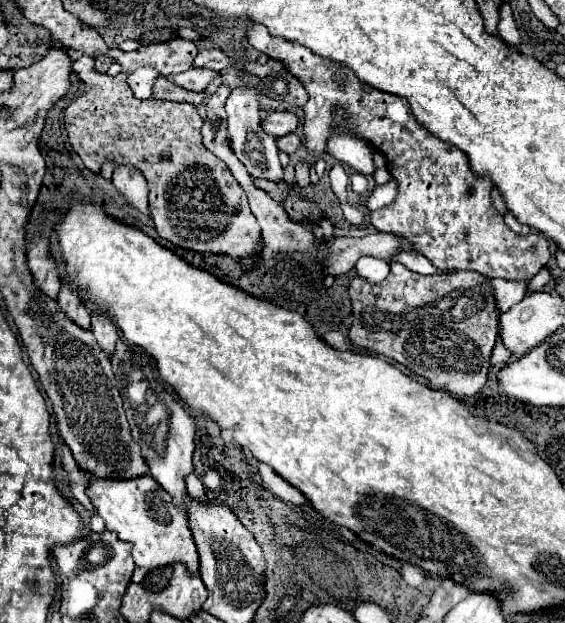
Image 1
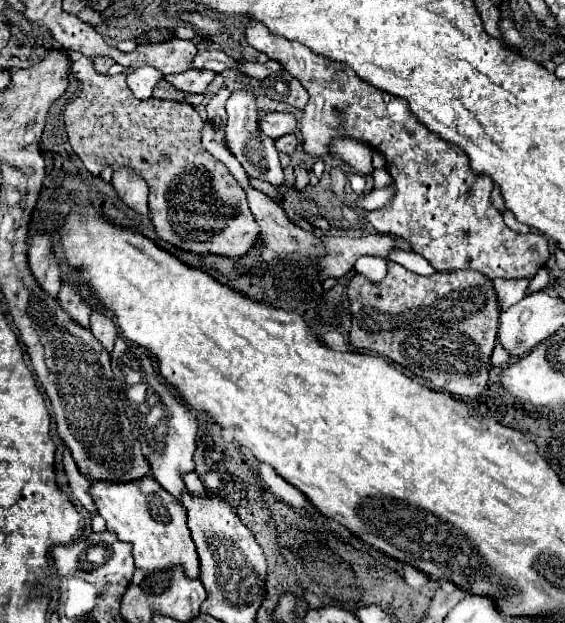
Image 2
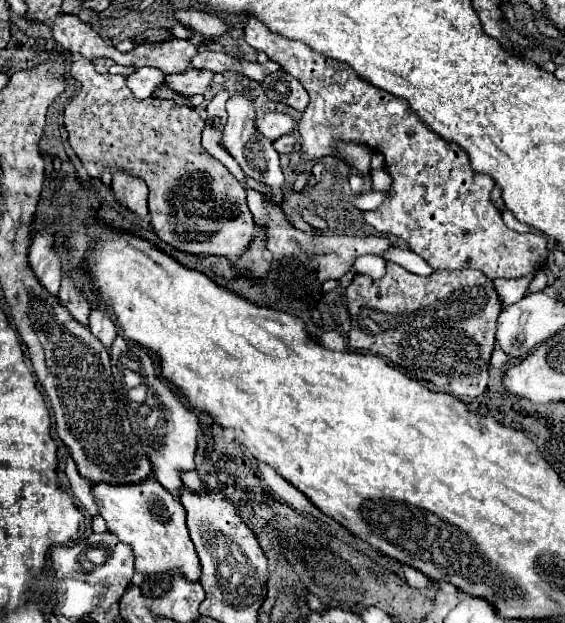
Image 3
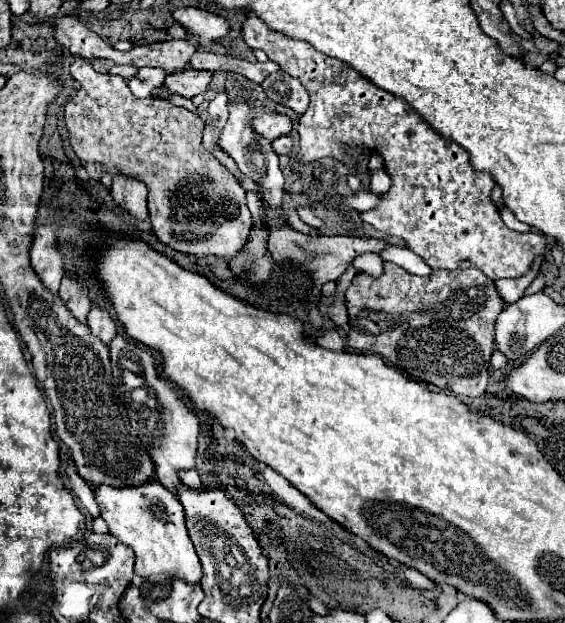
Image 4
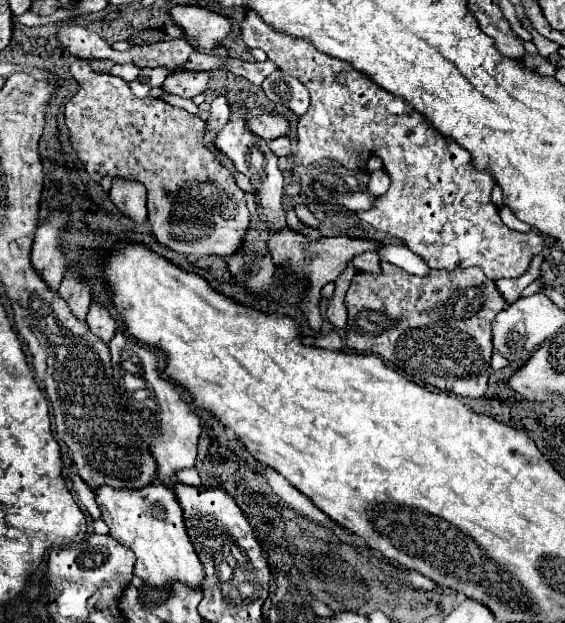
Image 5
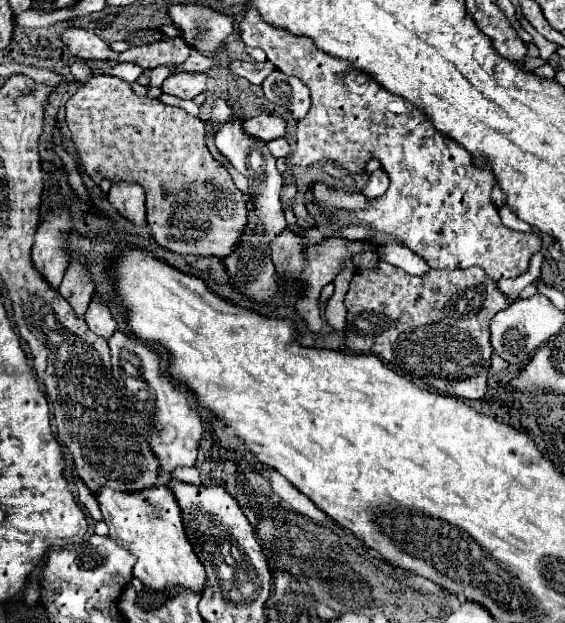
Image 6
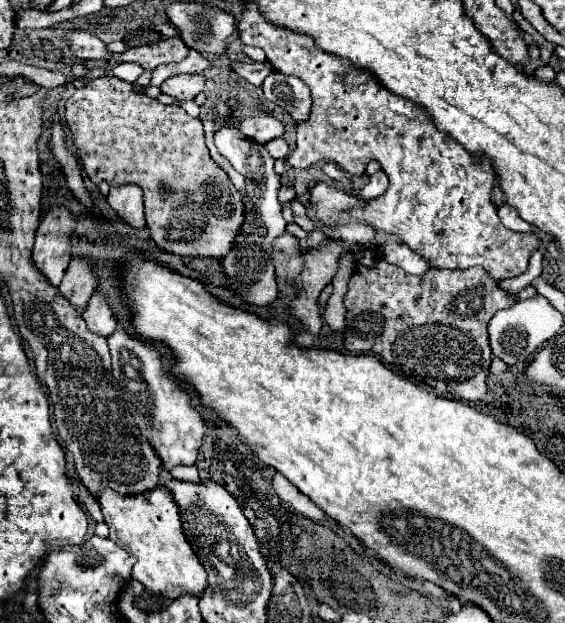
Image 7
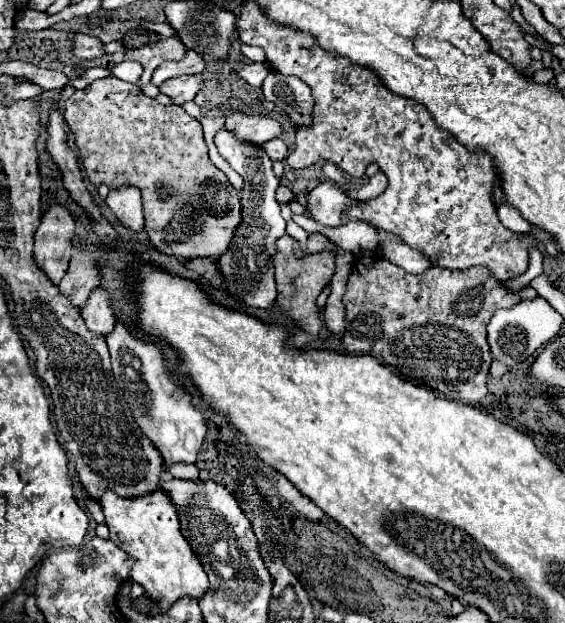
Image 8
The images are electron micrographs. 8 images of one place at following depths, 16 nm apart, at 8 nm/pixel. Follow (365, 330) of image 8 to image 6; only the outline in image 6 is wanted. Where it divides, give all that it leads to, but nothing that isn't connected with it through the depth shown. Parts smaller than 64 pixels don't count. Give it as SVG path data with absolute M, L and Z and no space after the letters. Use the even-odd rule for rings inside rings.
M380 260L376 270L356 268L356 272L350 280L350 286L348 286L348 292L346 292L346 298L344 298L344 306L348 310L348 316L346 316L346 348L352 350L352 352L372 352L380 360L384 360L388 364L394 364L404 374L414 376L414 378L422 378L428 386L440 390L446 396L456 396L456 398L464 398L464 400L482 400L484 394L486 394L486 380L488 380L490 358L492 358L492 346L490 346L490 340L488 340L488 324L498 310L504 310L510 304L512 304L512 300L504 296L504 292L496 286L496 280L488 278L482 268L474 266L474 268L466 268L466 270L430 270L424 276L412 276L412 274L406 274L402 268Z

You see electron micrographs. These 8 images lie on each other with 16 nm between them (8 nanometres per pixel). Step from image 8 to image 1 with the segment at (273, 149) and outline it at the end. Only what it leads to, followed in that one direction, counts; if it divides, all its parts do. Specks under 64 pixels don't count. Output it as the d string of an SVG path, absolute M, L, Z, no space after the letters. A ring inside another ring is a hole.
M294 132L288 134L288 136L284 136L284 138L278 138L278 140L276 140L276 148L278 148L280 152L286 152L286 154L294 154L298 146L300 146L300 138L298 138Z

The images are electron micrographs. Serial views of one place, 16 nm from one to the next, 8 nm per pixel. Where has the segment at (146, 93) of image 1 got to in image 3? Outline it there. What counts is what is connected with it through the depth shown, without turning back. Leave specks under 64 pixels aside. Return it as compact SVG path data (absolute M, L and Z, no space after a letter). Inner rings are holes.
M138 68L136 74L128 78L128 86L136 98L148 98L152 96L152 90L162 84L164 72L158 68Z

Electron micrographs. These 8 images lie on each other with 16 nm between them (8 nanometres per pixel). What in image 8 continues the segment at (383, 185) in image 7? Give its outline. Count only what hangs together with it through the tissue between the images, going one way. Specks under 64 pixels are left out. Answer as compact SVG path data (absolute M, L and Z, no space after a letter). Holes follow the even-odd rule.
M378 172L376 176L372 176L368 180L368 184L364 184L360 190L344 190L346 196L350 196L352 200L360 200L360 202L366 202L370 198L376 198L380 196L384 190L386 190L386 176L382 172Z

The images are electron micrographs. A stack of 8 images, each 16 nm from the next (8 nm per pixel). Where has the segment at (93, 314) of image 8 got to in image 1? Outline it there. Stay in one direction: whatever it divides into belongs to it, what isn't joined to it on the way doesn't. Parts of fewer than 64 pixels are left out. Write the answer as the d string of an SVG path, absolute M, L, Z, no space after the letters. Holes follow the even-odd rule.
M92 314L92 334L96 336L96 340L100 342L102 350L112 356L114 352L114 344L116 340L120 338L118 336L118 328L114 326L114 322L108 318L108 316L102 316L102 314Z

